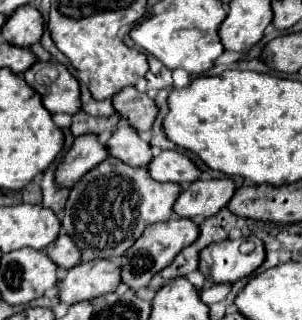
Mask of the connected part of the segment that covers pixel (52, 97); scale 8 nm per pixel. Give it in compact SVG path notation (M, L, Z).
M55 60L35 62L23 78L41 96L43 106L51 114L79 112L79 84L63 64Z

